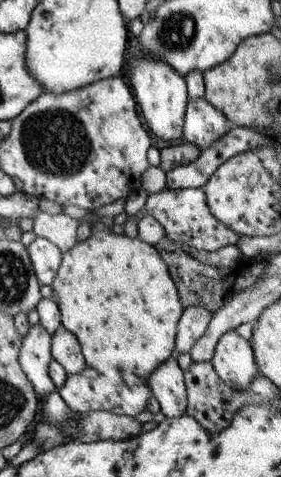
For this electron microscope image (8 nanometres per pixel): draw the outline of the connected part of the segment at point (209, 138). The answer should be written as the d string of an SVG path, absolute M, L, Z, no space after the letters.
M203 97L186 102L182 136L199 150L219 140L229 129L228 120Z

